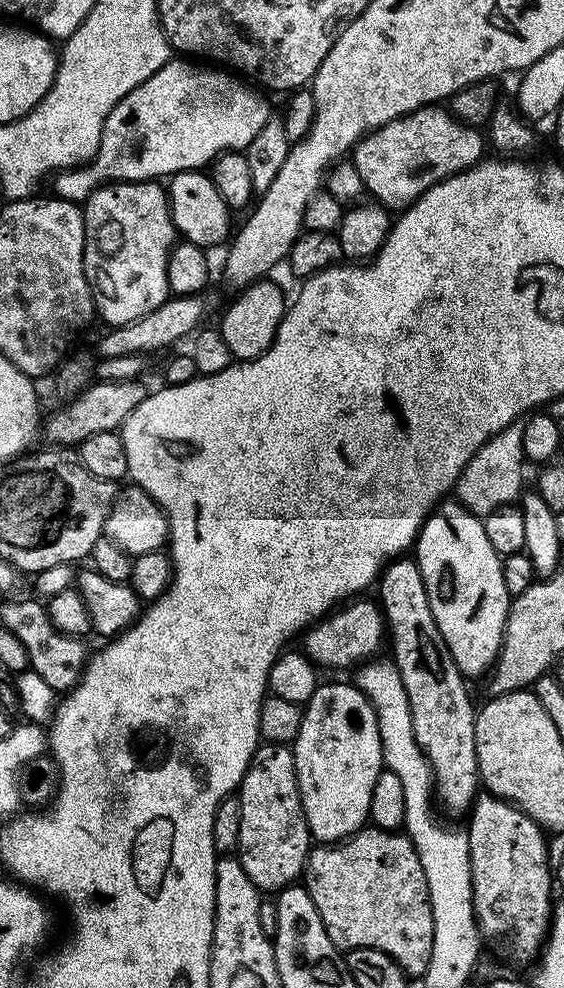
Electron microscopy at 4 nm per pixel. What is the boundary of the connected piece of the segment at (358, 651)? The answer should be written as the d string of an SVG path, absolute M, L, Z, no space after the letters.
M356 598L337 607L327 618L307 629L308 637L302 645L309 660L321 669L348 668L371 661L377 655L380 643L386 640L386 625L379 603Z

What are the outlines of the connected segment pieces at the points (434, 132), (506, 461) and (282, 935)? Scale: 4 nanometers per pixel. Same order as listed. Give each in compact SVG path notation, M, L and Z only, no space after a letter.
M447 107L419 108L363 136L350 153L350 164L358 170L365 193L375 203L389 210L403 210L438 181L480 163L486 140L476 132L473 125L463 124Z
M517 422L506 426L497 436L491 436L470 458L462 474L456 479L454 496L466 510L481 518L490 515L494 510L507 508L519 501L524 484L526 461L522 450L523 423Z
M289 885L277 893L274 901L277 932L272 941L278 972L324 972L324 956L334 956L338 949L330 942L309 892L303 885Z

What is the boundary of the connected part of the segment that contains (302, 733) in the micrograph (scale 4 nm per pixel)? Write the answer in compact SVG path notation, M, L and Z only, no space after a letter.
M351 682L345 684L321 683L307 704L303 705L304 717L294 742L296 753L296 777L302 798L302 810L306 814L308 830L313 841L321 845L335 844L347 840L369 823L370 794L374 791L374 781L384 768L382 742L378 734L376 712L372 704L359 688Z

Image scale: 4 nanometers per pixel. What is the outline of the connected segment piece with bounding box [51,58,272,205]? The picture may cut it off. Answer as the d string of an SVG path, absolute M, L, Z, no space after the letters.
M173 58L135 87L130 94L114 106L103 123L102 138L94 160L79 168L65 168L53 175L51 191L59 199L83 205L90 194L108 181L116 184L144 184L160 176L168 178L178 172L197 171L207 167L221 152L247 149L262 126L271 119L267 102L240 84L235 75L227 71L197 64L184 58Z

